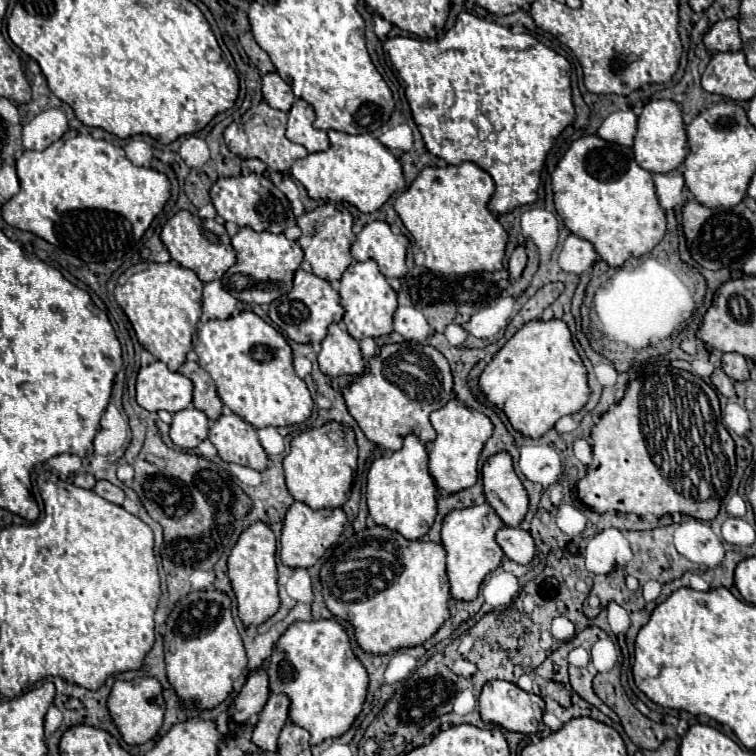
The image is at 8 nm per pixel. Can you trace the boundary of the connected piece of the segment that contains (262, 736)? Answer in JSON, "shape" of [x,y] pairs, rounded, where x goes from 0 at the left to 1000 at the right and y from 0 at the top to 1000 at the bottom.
{"shape":[[[360,918],[347,939],[347,950],[336,963],[333,971],[333,981],[339,987],[344,987],[347,992],[357,992],[365,995],[368,987],[368,971],[373,966],[373,960],[381,952],[381,942],[384,942],[384,926],[378,918]]]}

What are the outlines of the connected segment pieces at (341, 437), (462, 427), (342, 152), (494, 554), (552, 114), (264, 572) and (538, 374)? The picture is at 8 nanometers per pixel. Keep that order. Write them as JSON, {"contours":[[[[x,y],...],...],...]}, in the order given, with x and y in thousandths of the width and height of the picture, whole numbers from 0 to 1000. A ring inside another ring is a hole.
{"contours":[[[[434,558],[423,566],[410,566],[397,571],[386,579],[384,601],[376,606],[376,624],[378,624],[378,643],[389,661],[405,664],[413,675],[426,672],[447,672],[452,669],[466,648],[468,635],[468,603],[458,587],[458,571],[447,569],[444,558]],[[437,569],[447,577],[447,582],[437,579]]],[[[598,526],[590,537],[577,542],[571,550],[571,563],[577,566],[579,577],[569,590],[569,627],[574,630],[582,651],[598,653],[614,646],[622,646],[632,635],[632,606],[651,577],[651,558],[646,550],[614,537],[606,526]]],[[[434,172],[437,196],[429,201],[407,204],[405,209],[389,214],[386,235],[392,235],[407,254],[410,262],[426,262],[434,267],[460,267],[476,280],[497,280],[521,254],[532,254],[537,241],[532,230],[532,217],[524,206],[503,190],[489,177],[458,177],[447,172]]],[[[640,664],[640,667],[624,667],[622,672],[598,675],[585,693],[585,720],[593,730],[593,767],[595,767],[595,783],[603,794],[627,794],[632,788],[635,772],[664,746],[667,730],[656,720],[653,709],[667,696],[656,675]]],[[[608,16],[601,37],[579,50],[553,53],[526,48],[508,58],[509,66],[515,82],[524,91],[528,110],[537,119],[548,161],[563,196],[574,206],[587,209],[593,217],[622,212],[643,225],[656,243],[656,254],[646,267],[646,275],[653,283],[706,270],[712,265],[714,230],[722,204],[738,177],[759,159],[751,79],[722,63],[701,45],[680,45],[652,26],[632,24],[619,16]]],[[[341,688],[317,706],[302,735],[302,762],[315,794],[315,815],[325,828],[341,828],[368,810],[370,791],[365,772],[365,709],[352,690]]],[[[738,421],[693,429],[640,487],[635,513],[669,545],[675,561],[701,579],[722,574],[738,553],[767,545],[780,524],[778,492],[757,452],[757,439]]]]}

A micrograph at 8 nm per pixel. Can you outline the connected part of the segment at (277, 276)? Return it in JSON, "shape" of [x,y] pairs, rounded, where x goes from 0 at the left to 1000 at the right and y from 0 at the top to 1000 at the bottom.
{"shape":[[[317,302],[307,315],[312,331],[312,349],[299,357],[294,376],[310,394],[325,402],[357,402],[360,397],[381,389],[386,384],[389,360],[402,344],[402,333],[392,317],[381,317],[376,310],[336,307],[333,302]]]}

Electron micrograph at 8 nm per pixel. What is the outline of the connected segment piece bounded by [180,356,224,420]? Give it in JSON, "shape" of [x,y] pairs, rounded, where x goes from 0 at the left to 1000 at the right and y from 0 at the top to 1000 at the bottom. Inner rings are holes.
{"shape":[[[249,474],[246,481],[238,487],[238,492],[254,503],[257,508],[257,529],[254,534],[267,542],[278,556],[286,556],[291,548],[294,548],[294,529],[286,519],[286,508],[283,503],[278,500],[278,495],[272,489],[267,489],[259,479],[259,474]]]}

